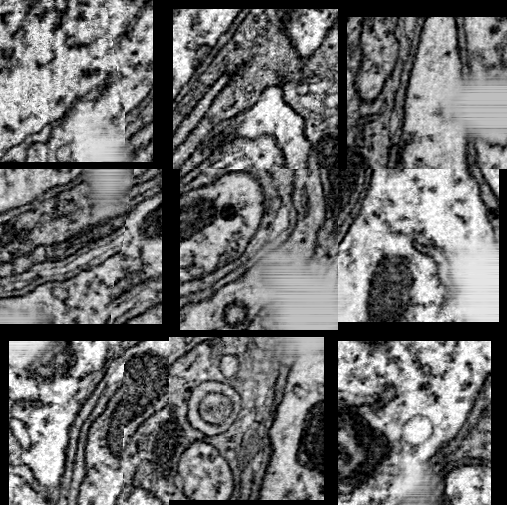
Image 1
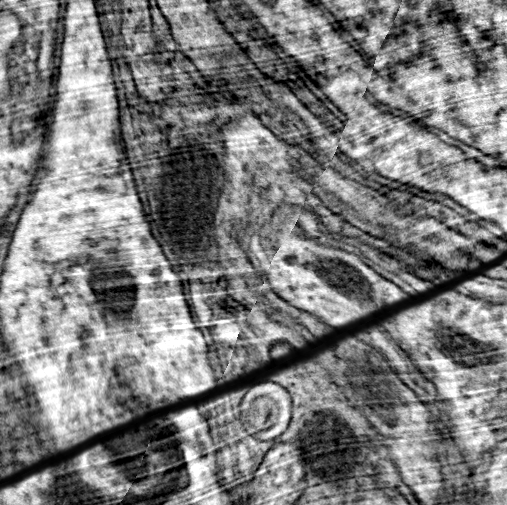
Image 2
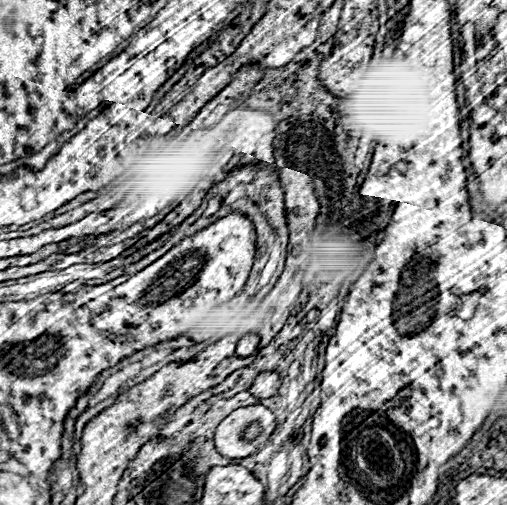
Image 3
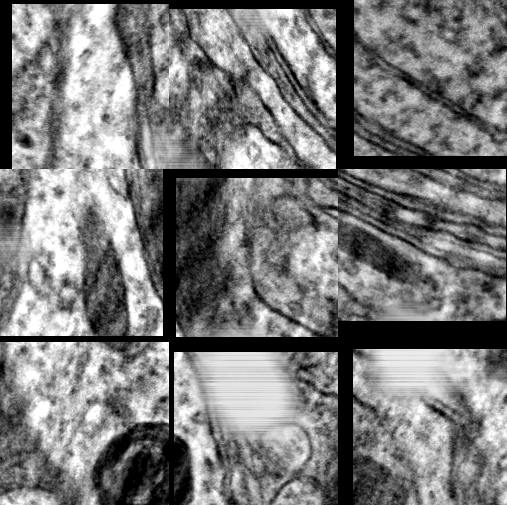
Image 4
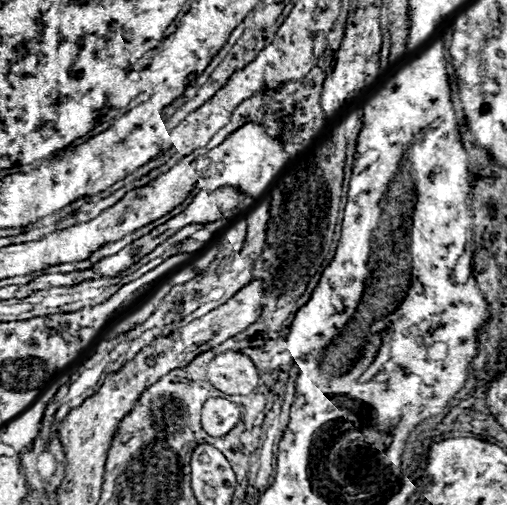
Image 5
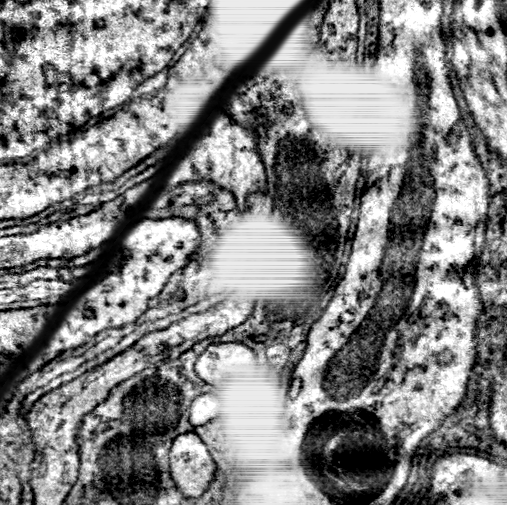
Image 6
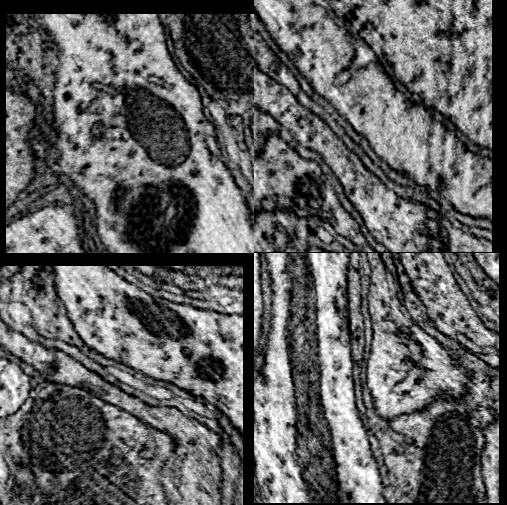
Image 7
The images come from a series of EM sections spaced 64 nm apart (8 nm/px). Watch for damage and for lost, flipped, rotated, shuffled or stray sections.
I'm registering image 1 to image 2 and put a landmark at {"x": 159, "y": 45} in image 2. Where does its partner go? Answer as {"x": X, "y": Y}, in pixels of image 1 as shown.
{"x": 352, "y": 49}

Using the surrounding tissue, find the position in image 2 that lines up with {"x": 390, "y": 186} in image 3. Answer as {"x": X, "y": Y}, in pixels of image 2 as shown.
{"x": 110, "y": 199}

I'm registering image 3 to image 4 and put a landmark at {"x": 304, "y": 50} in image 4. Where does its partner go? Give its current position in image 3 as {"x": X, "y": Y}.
{"x": 172, "y": 31}

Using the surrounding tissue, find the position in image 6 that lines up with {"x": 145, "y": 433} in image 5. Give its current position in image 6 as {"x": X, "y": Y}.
{"x": 124, "y": 423}

